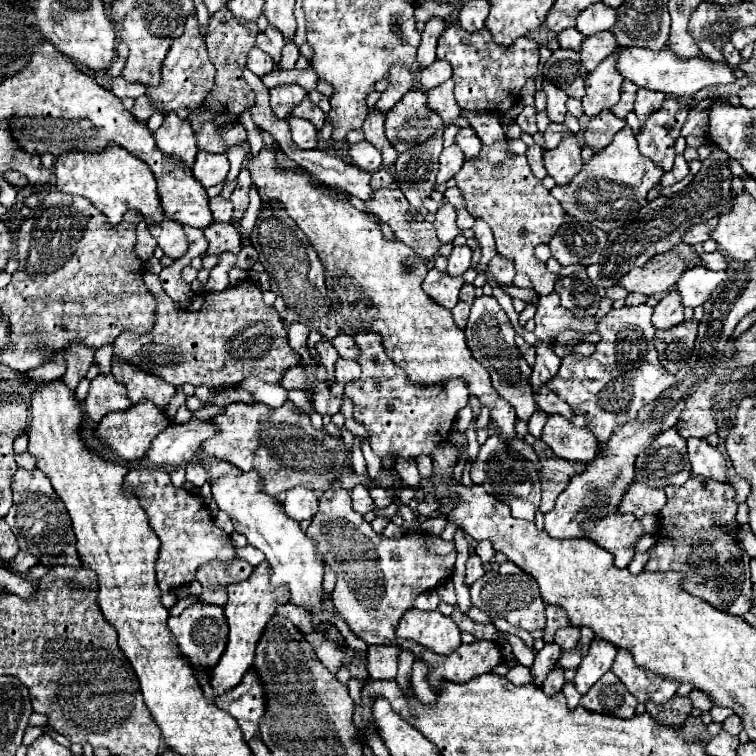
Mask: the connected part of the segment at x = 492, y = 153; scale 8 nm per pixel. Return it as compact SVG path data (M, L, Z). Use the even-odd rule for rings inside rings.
M506 140L492 146L482 146L476 158L464 162L454 180L466 200L468 212L490 224L498 254L512 260L516 272L530 276L538 296L550 294L560 276L546 270L546 264L534 256L534 248L538 244L546 244L556 234L564 222L564 210L542 186L542 180L532 174L526 156L510 154Z

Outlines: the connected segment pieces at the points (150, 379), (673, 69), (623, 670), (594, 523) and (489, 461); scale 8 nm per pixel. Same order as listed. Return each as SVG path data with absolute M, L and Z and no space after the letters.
M114 356L112 358L112 374L118 382L122 382L128 388L128 398L132 404L138 404L142 400L150 400L160 408L166 408L170 398L174 396L176 388L162 378L148 374L126 360Z
M626 48L618 52L616 70L630 82L634 82L640 88L648 88L654 92L674 94L674 96L694 96L698 90L710 86L710 84L728 84L734 82L734 74L728 68L728 64L714 64L712 60L704 60L702 56L692 60L680 60L674 56L674 52L668 52L668 48L656 52L648 48Z
M618 648L614 664L612 664L612 672L628 688L628 692L632 696L636 696L638 702L642 702L642 704L646 700L656 700L658 704L662 704L664 700L670 700L680 686L672 678L666 678L666 676L660 676L646 668L640 668L632 660L632 654L624 648Z
M630 514L606 516L604 520L590 520L582 526L586 530L586 538L592 538L612 554L620 550L632 550L644 534L640 520Z
M490 434L488 440L480 446L480 452L472 464L472 482L484 486L484 490L496 500L504 500L512 508L512 516L520 520L534 520L534 512L540 504L540 480L534 464L522 458L512 446L506 446L498 434Z

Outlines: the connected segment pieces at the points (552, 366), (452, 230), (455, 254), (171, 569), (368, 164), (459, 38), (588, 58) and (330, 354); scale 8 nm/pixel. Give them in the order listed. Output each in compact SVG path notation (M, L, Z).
M538 342L534 348L536 348L536 364L530 376L530 384L532 390L538 392L550 378L556 376L560 368L560 358L552 352L550 342Z
M442 204L436 212L436 220L434 220L434 228L438 234L438 240L442 244L448 244L456 238L456 234L460 232L456 226L456 210L450 204Z
M456 246L448 258L448 274L462 276L472 266L472 250L468 246Z
M136 468L126 476L124 488L138 496L142 508L150 518L150 526L160 538L160 554L156 564L158 586L166 594L174 590L174 586L188 586L196 580L196 572L200 566L208 562L232 562L236 558L234 546L228 534L216 528L210 510L204 506L200 496L188 494L184 488L174 488L170 476L162 468Z
M366 140L356 142L356 144L348 144L348 154L354 160L354 164L362 170L376 172L382 166L380 152L376 148L372 148L372 144L368 144Z
M450 24L438 40L438 58L446 60L454 68L454 94L462 110L488 110L490 114L506 114L518 100L520 90L530 76L538 70L538 44L530 38L516 38L508 48L498 46L492 34L484 28L480 32L464 32L458 24Z
M600 32L588 36L580 46L580 62L588 72L592 72L606 56L610 56L618 48L616 40L612 40L612 32Z
M320 340L318 344L316 344L316 350L318 350L318 354L320 354L320 364L324 364L326 366L326 372L328 372L328 384L332 384L334 380L334 362L338 360L338 352L336 352L336 348L334 348L334 344L330 342L330 340Z

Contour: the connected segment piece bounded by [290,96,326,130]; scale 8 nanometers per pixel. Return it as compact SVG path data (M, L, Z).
M306 96L300 104L296 104L294 108L292 108L292 112L290 112L292 116L296 116L296 118L304 118L304 120L310 120L318 130L324 126L324 122L326 122L326 114L318 108L318 106L314 106L312 102L310 102L310 98Z

